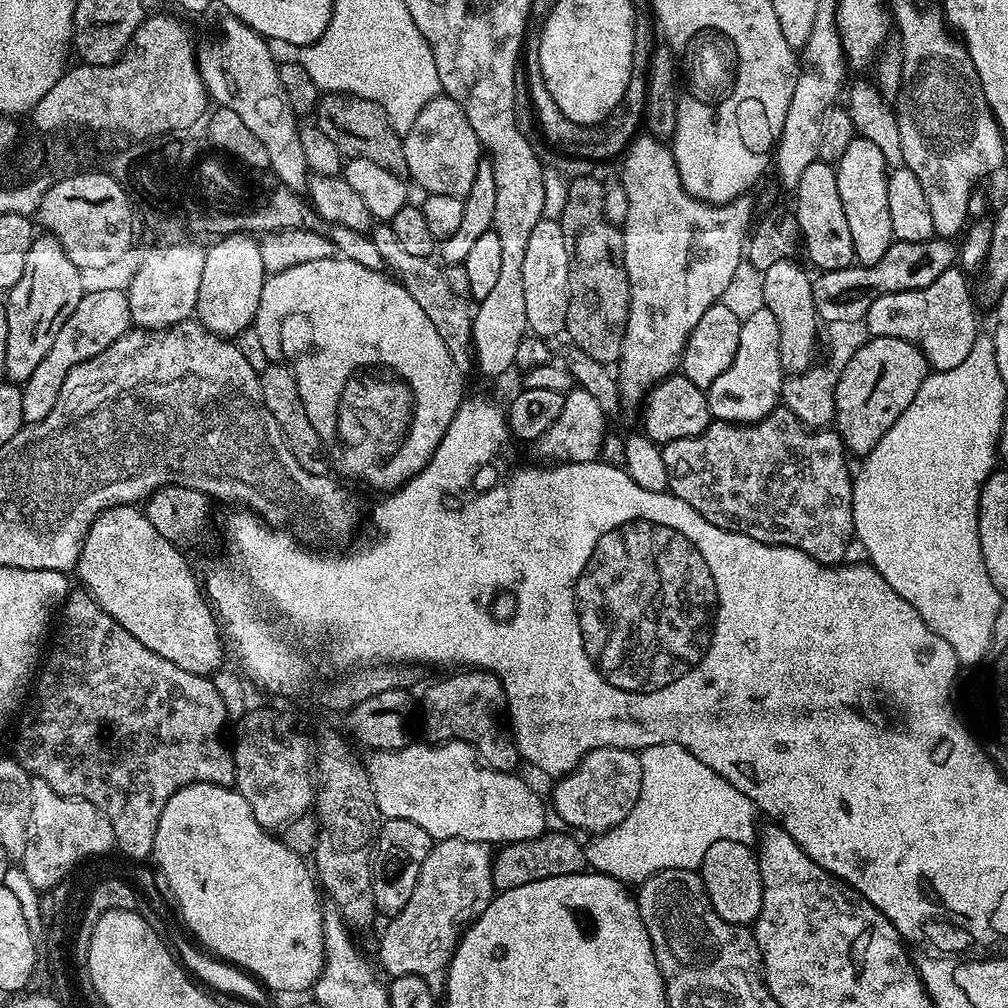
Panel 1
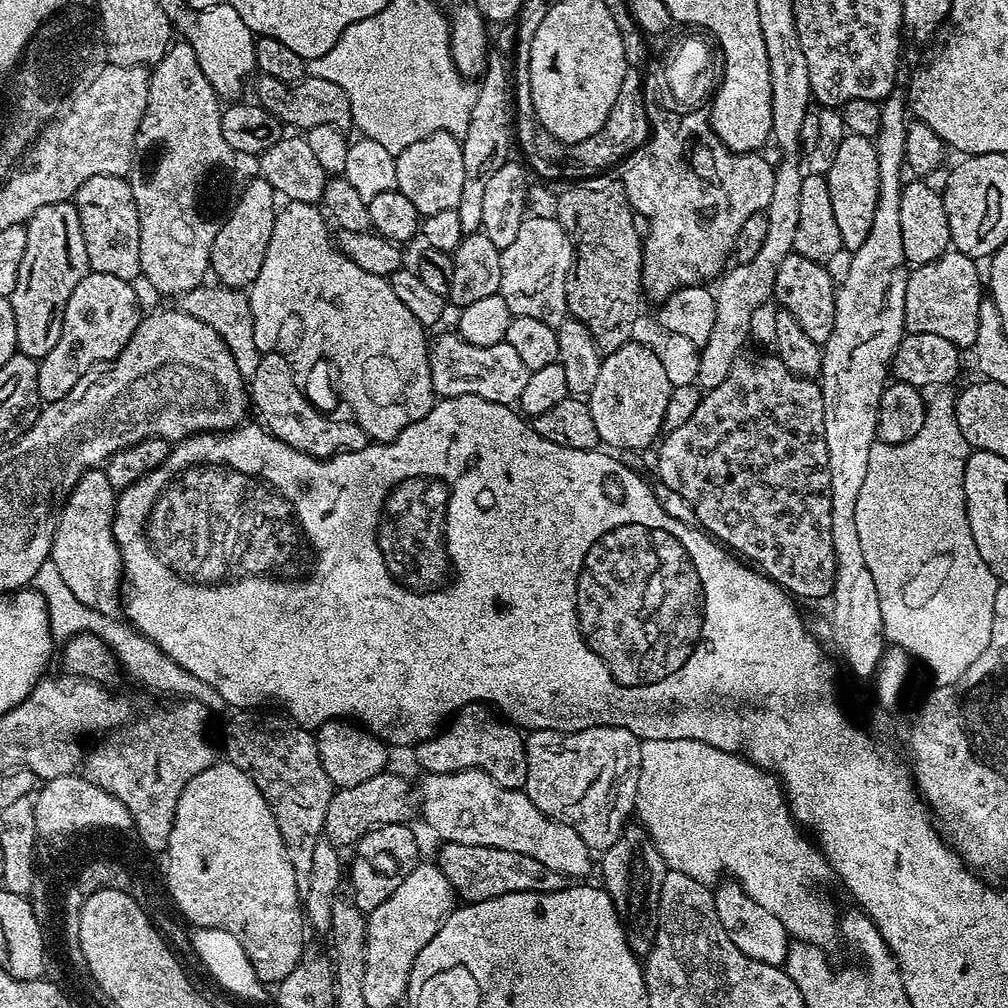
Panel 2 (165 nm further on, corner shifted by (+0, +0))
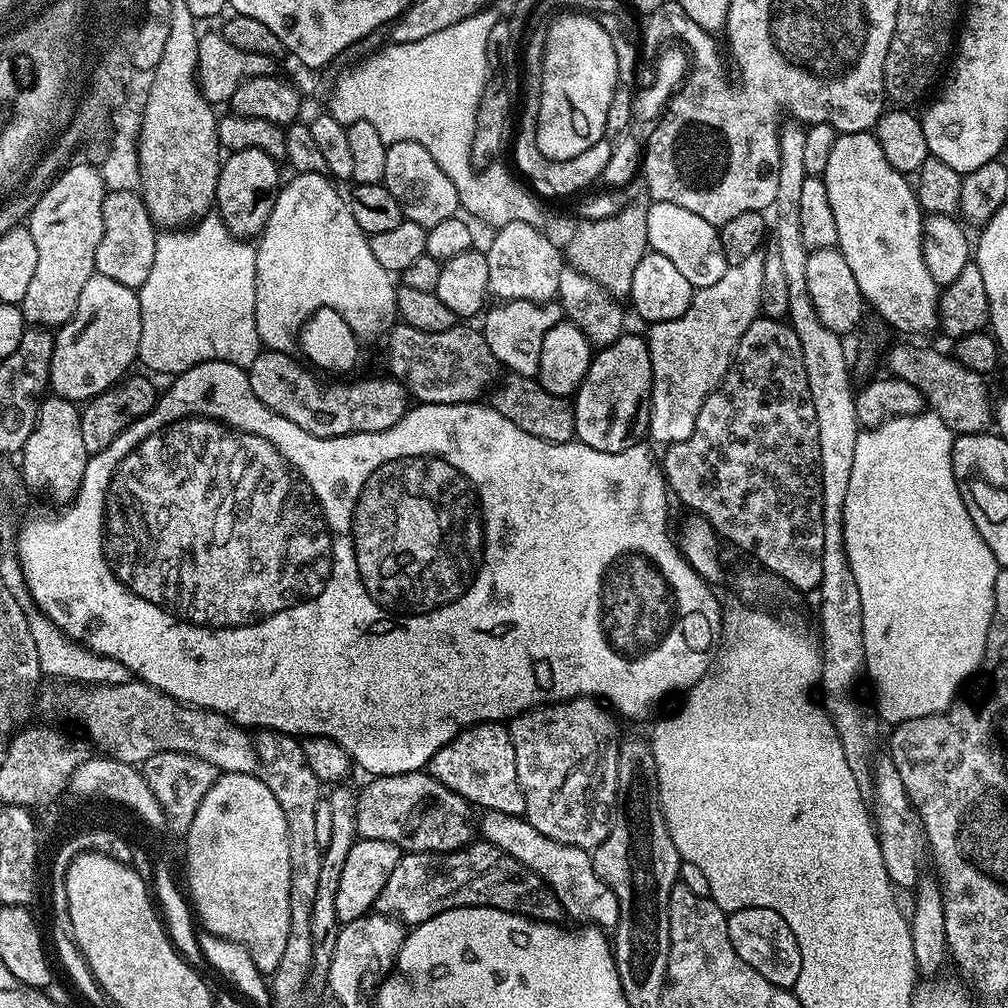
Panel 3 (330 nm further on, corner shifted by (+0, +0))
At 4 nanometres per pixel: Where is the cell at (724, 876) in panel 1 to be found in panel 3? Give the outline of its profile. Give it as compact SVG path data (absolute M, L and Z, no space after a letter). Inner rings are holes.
M743 908L728 916L728 933L738 958L742 958L746 966L758 970L758 974L774 982L774 986L795 989L798 973L802 971L802 954L798 950L798 938L794 938L794 930L786 926L782 914L765 908Z

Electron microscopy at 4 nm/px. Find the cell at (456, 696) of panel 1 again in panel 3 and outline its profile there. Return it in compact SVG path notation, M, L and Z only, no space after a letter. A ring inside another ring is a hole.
M485 722L465 727L449 744L442 746L438 754L434 754L432 761L426 765L426 771L442 786L477 809L524 816L526 798L518 782L514 746L503 723Z

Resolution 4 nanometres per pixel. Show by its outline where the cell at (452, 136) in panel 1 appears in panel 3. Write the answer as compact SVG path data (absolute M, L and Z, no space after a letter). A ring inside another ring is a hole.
M394 142L386 150L386 170L382 181L384 188L394 194L398 206L402 206L405 220L420 223L424 229L438 226L438 222L446 222L446 218L457 215L461 211L458 190L446 174L442 174L442 166L430 158L430 150L426 146L418 146L418 142Z

